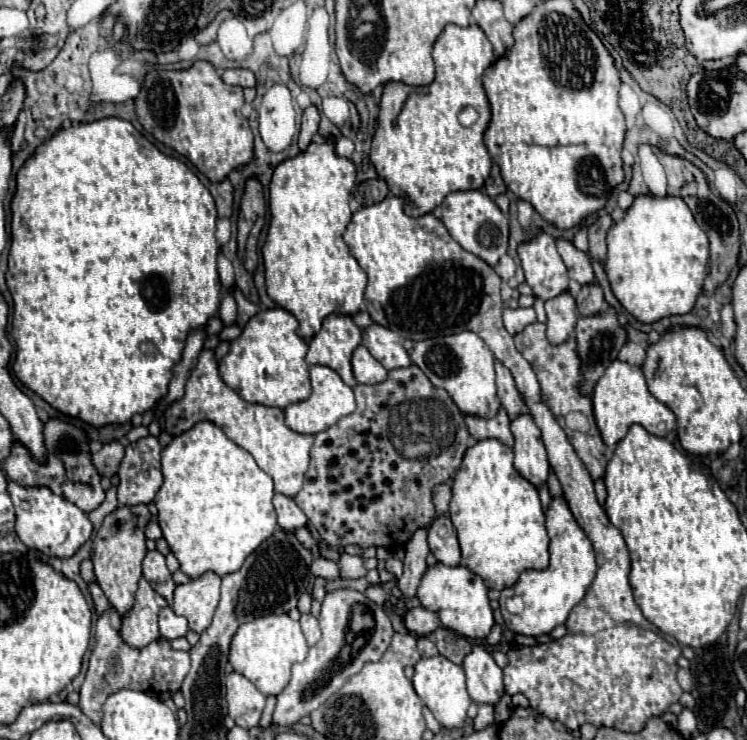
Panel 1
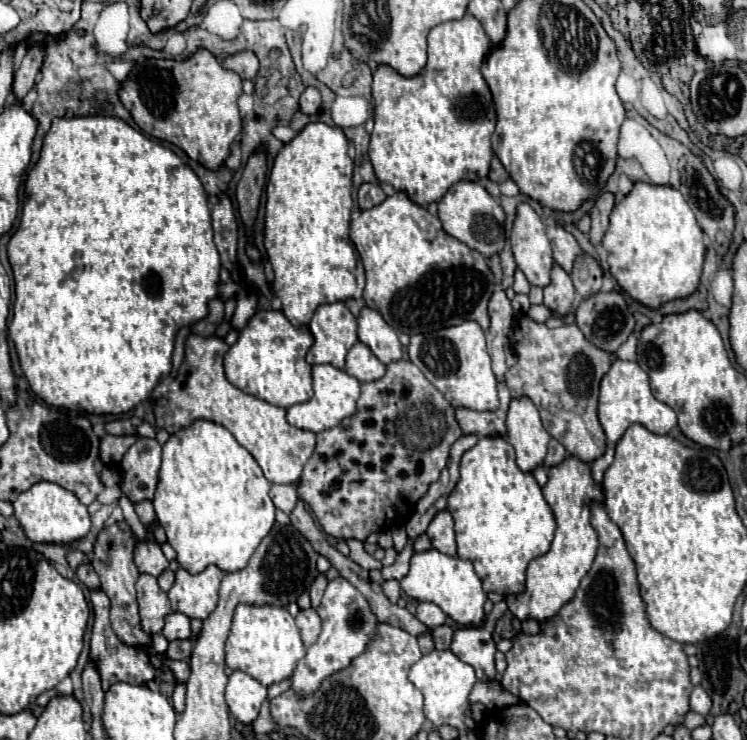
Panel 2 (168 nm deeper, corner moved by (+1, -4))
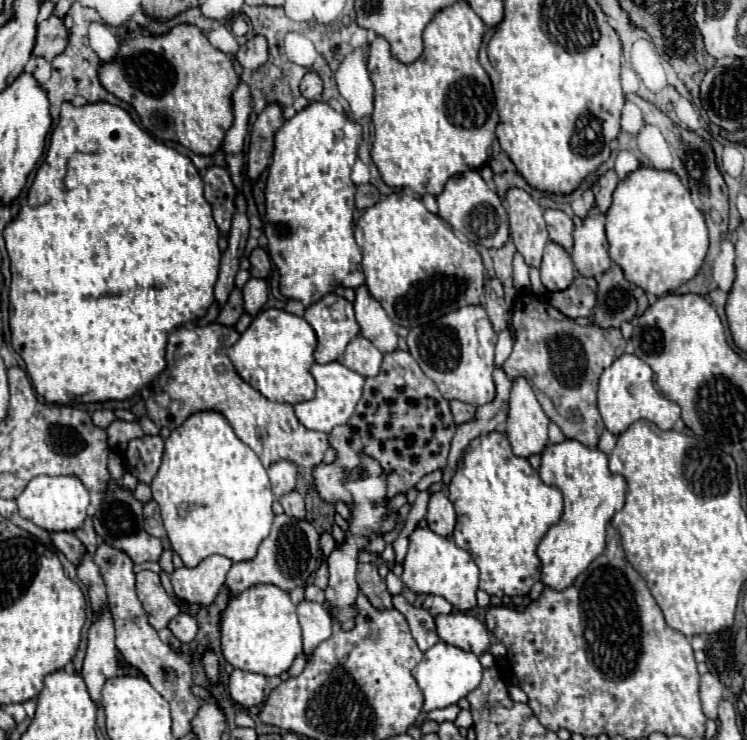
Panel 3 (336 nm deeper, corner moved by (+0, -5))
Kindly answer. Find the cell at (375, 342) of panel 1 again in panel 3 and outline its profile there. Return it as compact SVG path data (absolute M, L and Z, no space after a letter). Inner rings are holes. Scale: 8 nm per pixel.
M359 286L355 298L355 318L361 326L361 336L371 340L375 348L379 348L381 354L397 350L397 332L393 328L391 318L385 314L381 304L371 298L365 286Z

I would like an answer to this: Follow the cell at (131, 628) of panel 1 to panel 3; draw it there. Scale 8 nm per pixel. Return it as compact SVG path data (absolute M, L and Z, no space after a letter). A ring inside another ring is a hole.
M141 570L137 574L137 596L149 616L149 624L155 630L161 630L169 624L171 618L175 618L181 610L169 600L167 592L161 586L159 574L151 570Z

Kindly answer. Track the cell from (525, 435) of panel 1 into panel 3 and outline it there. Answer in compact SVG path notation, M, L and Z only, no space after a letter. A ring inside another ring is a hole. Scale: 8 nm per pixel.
M517 378L513 382L507 418L507 438L513 452L521 458L541 454L548 444L548 426L549 418L537 402L531 384Z

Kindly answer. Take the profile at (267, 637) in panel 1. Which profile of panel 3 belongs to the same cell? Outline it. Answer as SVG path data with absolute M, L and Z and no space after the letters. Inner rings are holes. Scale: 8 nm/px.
M257 584L229 598L221 616L221 648L223 658L233 668L257 672L267 678L287 672L293 660L303 652L301 626L289 594L271 584Z

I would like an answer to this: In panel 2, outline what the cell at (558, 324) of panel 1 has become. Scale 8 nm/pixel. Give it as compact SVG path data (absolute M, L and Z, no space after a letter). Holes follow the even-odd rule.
M552 265L550 271L550 283L544 287L544 305L554 315L566 315L574 307L574 285L570 281L570 275L558 265Z

